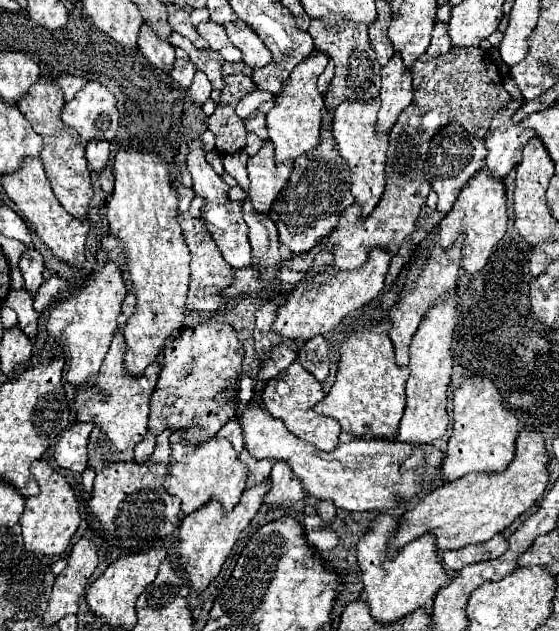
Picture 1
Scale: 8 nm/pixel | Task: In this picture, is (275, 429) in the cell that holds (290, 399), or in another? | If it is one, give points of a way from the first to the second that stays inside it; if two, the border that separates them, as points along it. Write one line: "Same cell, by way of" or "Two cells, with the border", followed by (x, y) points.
Two cells, with the border (260, 402), (270, 412), (272, 417), (283, 420), (287, 428), (295, 436), (315, 445), (317, 450), (332, 452), (340, 442)

